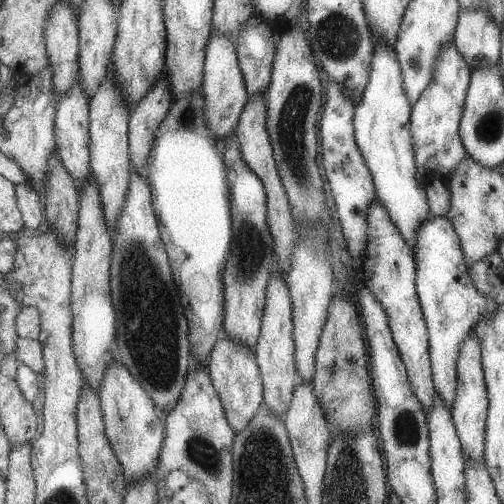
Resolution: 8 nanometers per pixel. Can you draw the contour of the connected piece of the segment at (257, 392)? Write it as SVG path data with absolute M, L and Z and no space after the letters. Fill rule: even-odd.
M222 333L213 344L205 366L213 389L220 399L225 419L234 431L241 431L262 406L262 383L254 352L243 344L235 343Z

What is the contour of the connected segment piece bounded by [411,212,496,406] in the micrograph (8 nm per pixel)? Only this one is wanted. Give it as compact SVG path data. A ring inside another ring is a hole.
M427 212L427 218L414 231L411 250L416 265L414 288L428 333L431 381L435 391L451 406L455 360L461 342L471 333L477 321L493 318L496 305L473 287L468 276L469 268L464 266L458 237L446 217L432 216Z

